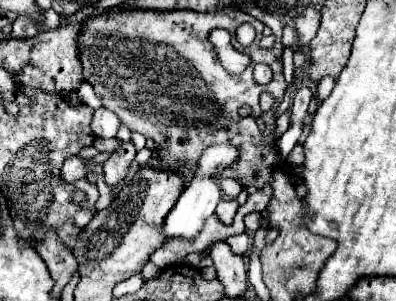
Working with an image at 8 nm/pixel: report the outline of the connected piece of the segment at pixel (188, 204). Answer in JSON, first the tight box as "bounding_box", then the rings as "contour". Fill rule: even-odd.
{"bounding_box":[164,144,238,238],"contour":[[[212,144],[202,152],[202,156],[196,164],[196,170],[194,170],[194,178],[190,180],[186,190],[180,194],[174,210],[168,214],[168,218],[164,222],[164,232],[166,232],[168,238],[180,238],[180,236],[194,238],[202,230],[206,218],[214,214],[216,204],[222,198],[222,190],[216,182],[216,174],[220,174],[222,170],[236,164],[236,160],[238,160],[238,152],[230,144]]]}

